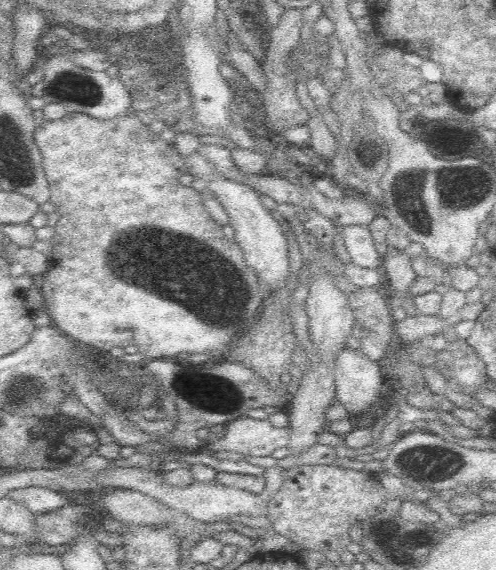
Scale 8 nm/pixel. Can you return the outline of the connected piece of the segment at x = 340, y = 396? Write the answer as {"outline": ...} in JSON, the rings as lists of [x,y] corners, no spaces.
{"outline":[[[347,349],[339,355],[334,375],[335,401],[345,406],[351,418],[368,415],[375,409],[373,404],[379,397],[380,387],[384,385],[384,370],[382,366],[382,362],[370,360],[360,349]]]}

